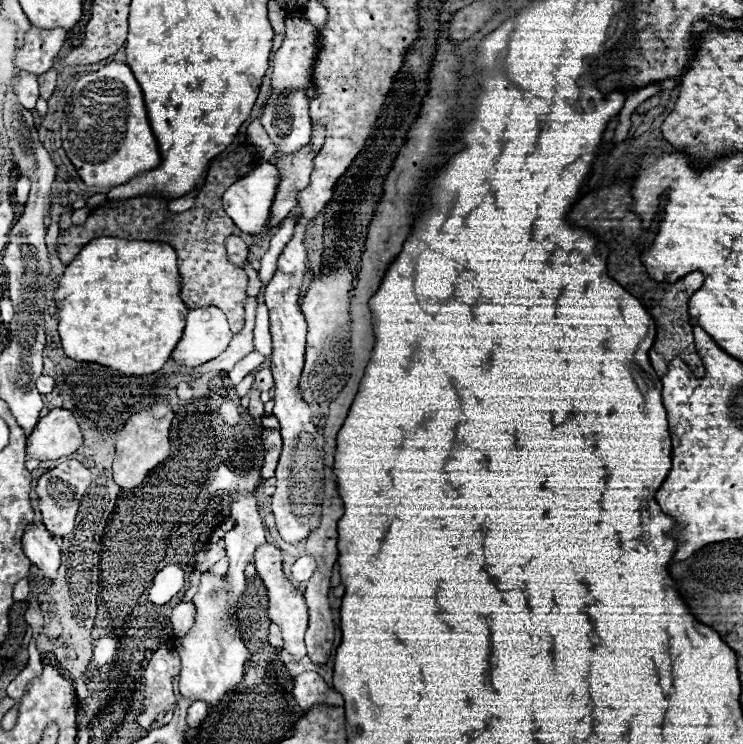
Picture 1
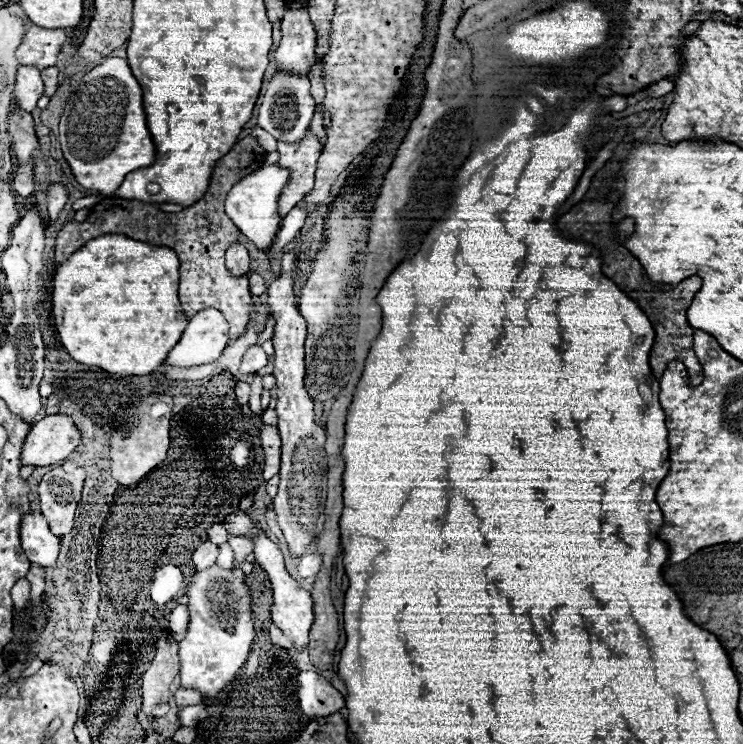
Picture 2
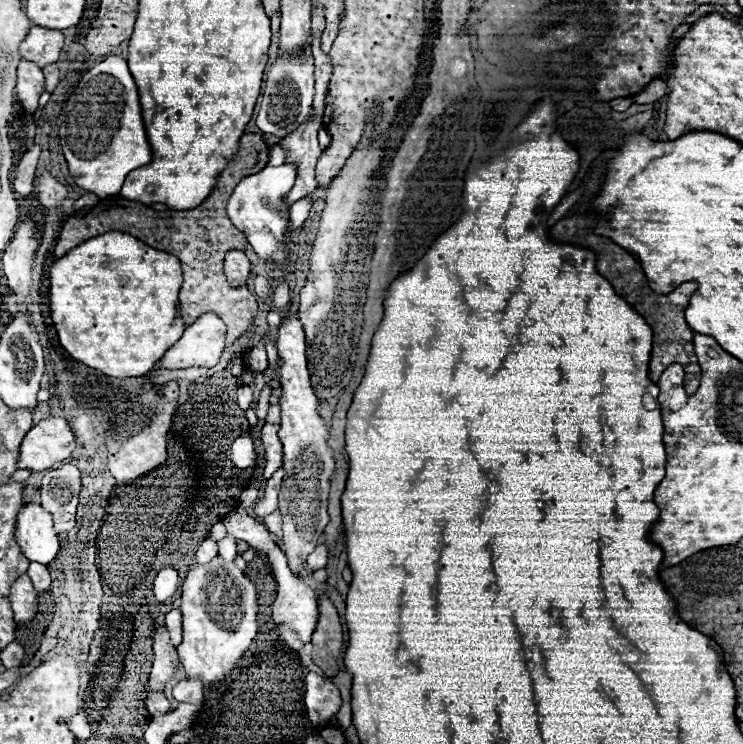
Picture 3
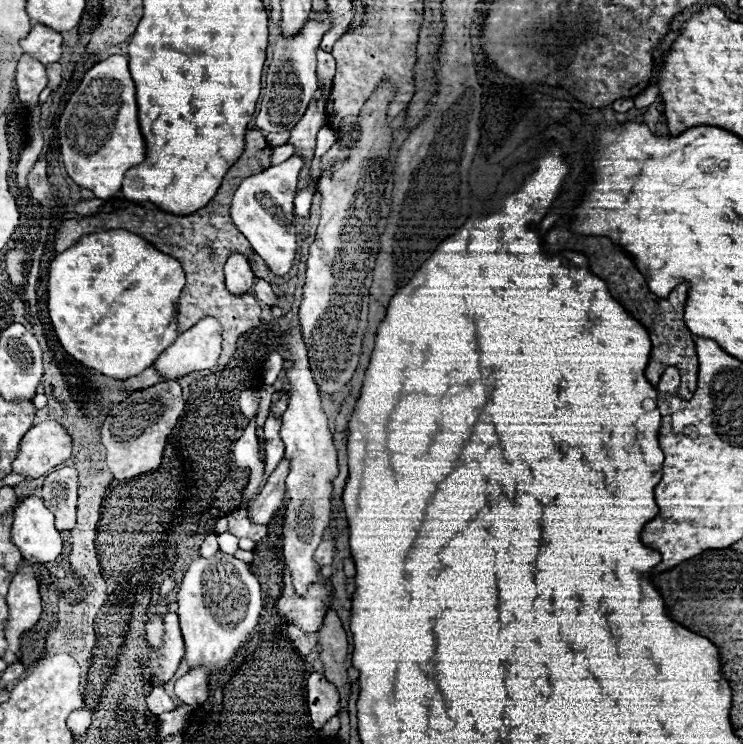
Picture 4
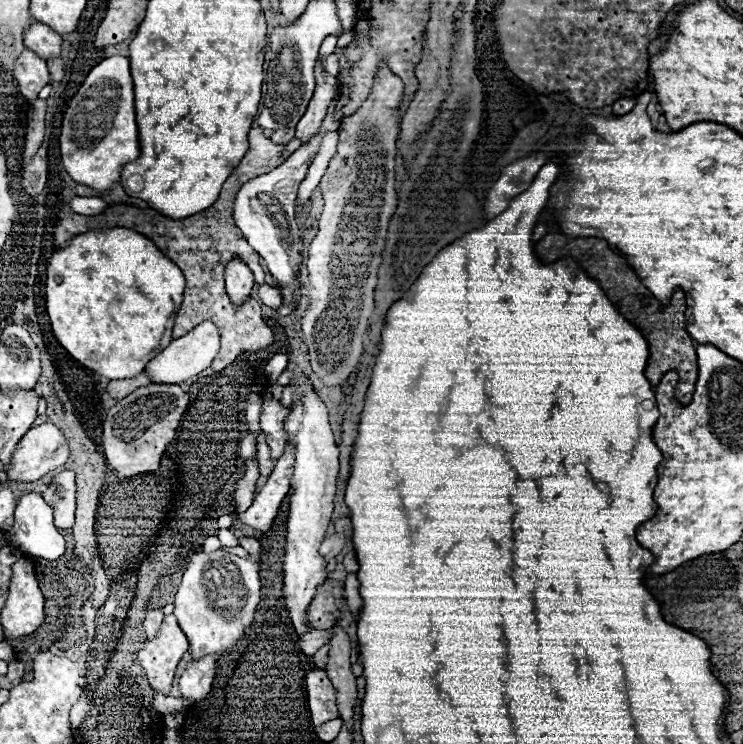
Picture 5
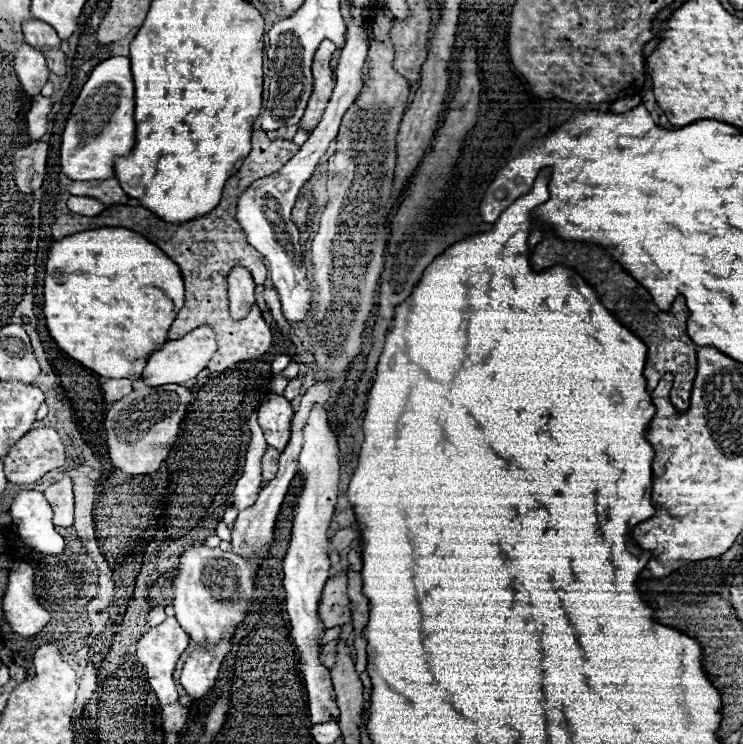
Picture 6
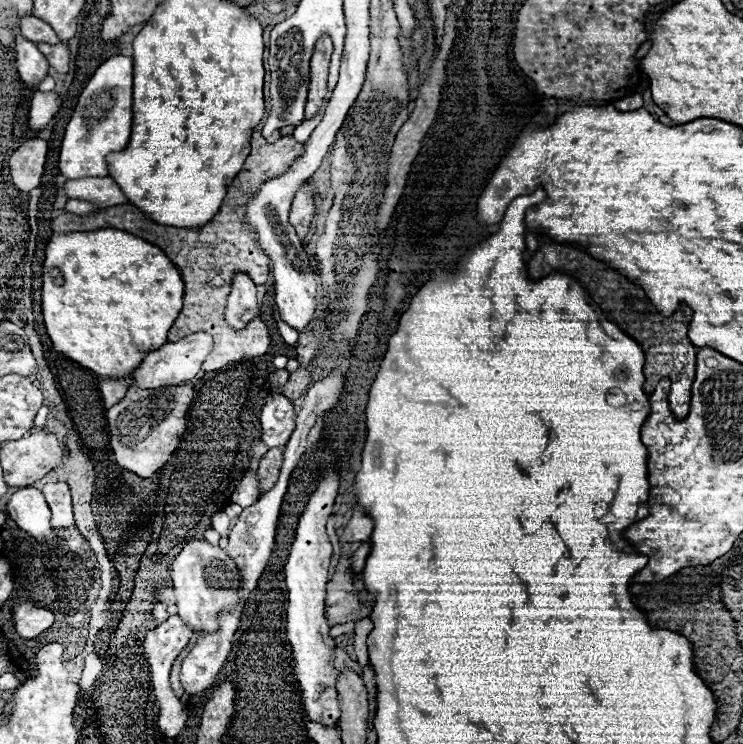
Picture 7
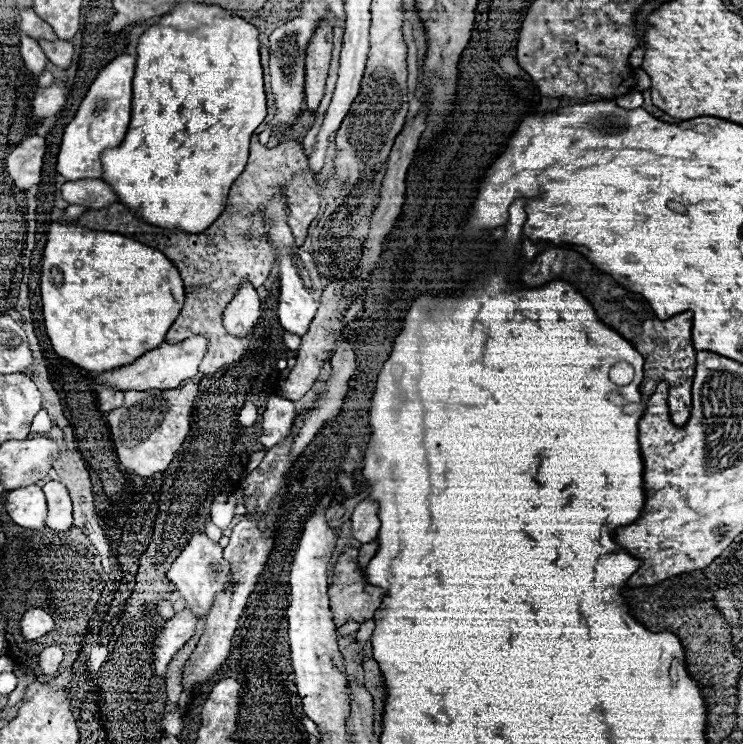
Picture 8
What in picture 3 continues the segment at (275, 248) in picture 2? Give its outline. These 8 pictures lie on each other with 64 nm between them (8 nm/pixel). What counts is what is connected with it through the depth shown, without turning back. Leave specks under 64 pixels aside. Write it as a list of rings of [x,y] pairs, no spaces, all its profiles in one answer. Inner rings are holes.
[[[302,198],[300,202],[294,202],[290,206],[290,222],[288,222],[288,234],[292,234],[296,228],[300,228],[304,224],[304,220],[308,218],[308,212],[310,212],[310,198]]]

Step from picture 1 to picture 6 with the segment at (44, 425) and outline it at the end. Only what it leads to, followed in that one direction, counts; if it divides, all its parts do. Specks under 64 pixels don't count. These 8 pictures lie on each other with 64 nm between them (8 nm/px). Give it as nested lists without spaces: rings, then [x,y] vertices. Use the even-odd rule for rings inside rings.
[[[50,426],[24,434],[4,458],[4,474],[12,484],[32,484],[54,468],[64,466],[66,448]]]

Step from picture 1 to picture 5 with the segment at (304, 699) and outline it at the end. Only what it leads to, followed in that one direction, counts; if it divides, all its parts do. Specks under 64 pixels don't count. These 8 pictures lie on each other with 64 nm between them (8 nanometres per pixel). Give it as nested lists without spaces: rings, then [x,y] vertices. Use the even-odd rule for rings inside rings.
[[[312,668],[306,676],[306,694],[308,694],[308,708],[314,726],[322,726],[324,722],[338,718],[336,694],[334,686],[328,680],[324,670]]]

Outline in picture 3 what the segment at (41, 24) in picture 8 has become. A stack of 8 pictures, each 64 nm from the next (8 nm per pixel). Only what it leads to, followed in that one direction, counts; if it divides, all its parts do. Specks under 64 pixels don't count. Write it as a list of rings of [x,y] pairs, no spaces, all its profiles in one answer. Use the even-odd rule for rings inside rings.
[[[32,26],[24,42],[20,44],[20,56],[26,62],[36,62],[40,68],[54,64],[60,56],[64,44],[64,34],[60,30],[48,30],[42,26]]]

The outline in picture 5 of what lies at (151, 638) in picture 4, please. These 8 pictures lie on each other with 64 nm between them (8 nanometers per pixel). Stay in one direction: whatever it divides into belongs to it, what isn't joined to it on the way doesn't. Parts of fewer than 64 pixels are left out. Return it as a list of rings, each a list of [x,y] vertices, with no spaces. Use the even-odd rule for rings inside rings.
[[[152,610],[146,620],[144,620],[144,632],[146,632],[146,637],[154,636],[159,630],[164,619],[164,614],[162,610]]]

